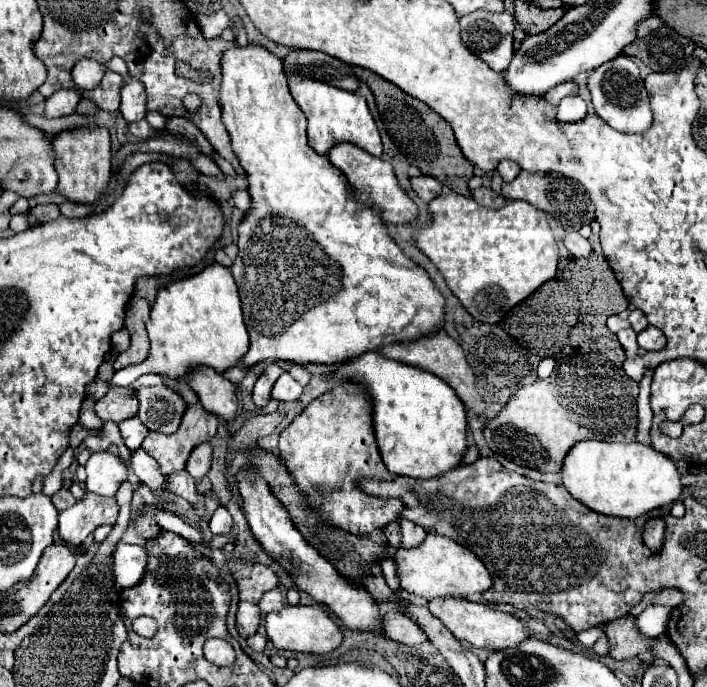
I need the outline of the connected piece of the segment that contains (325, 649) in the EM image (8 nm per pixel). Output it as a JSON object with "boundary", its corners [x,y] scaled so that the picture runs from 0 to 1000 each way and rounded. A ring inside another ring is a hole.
{"boundary":[[[403,882],[397,891],[383,891],[375,897],[375,914],[380,929],[395,946],[420,946],[431,952],[465,952],[485,934],[482,914],[468,897],[463,897],[463,888],[454,882]]]}

